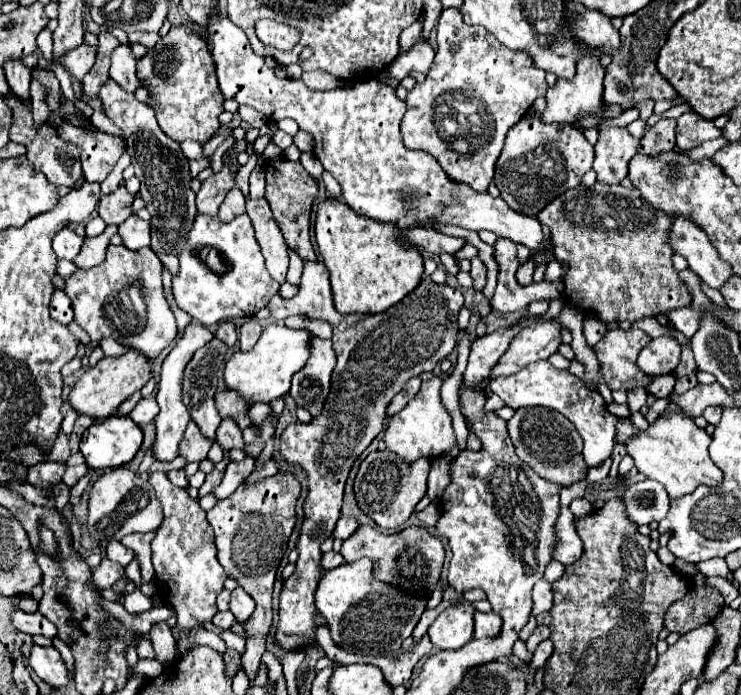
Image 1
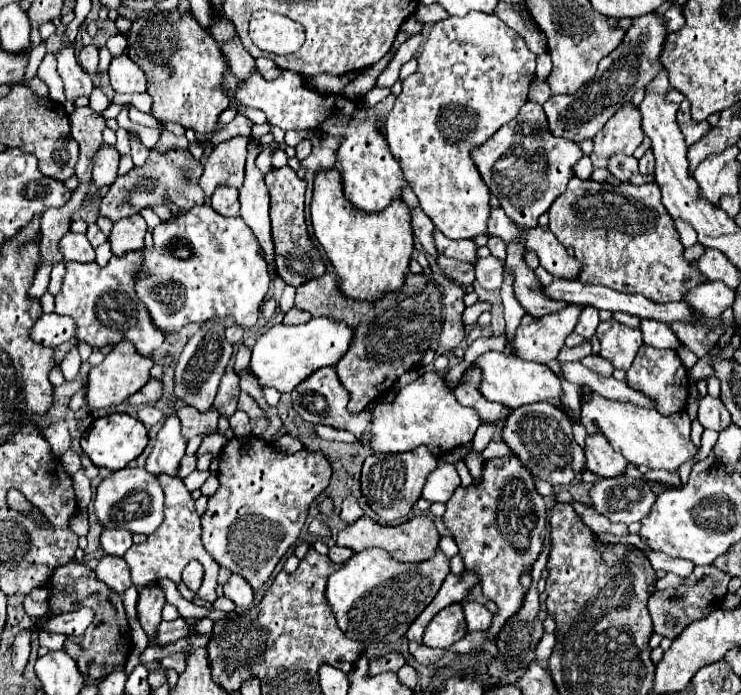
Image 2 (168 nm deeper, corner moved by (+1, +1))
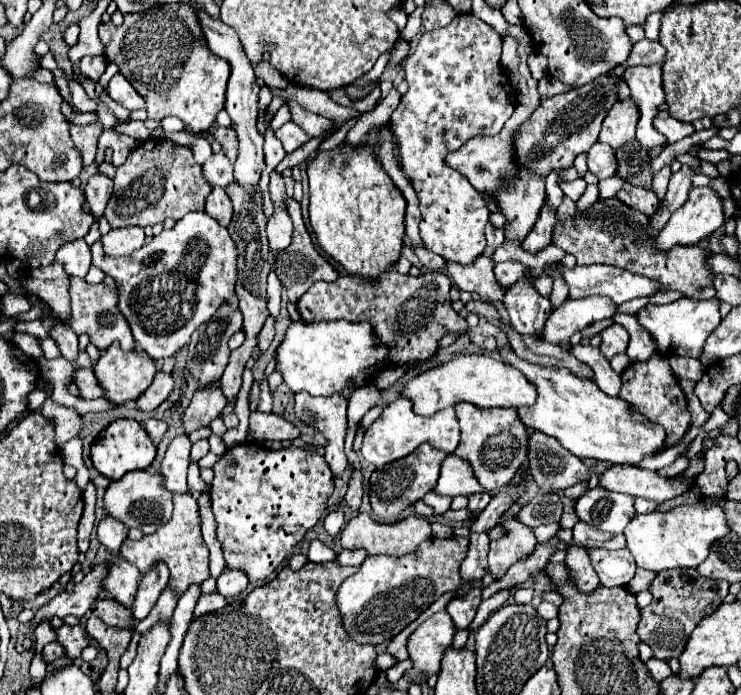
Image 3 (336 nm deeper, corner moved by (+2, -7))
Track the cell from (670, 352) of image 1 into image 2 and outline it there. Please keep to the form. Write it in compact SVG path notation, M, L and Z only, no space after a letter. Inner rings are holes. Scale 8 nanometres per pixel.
M642 346L638 350L630 370L626 372L626 384L632 390L638 390L644 396L648 396L656 404L656 410L660 414L676 414L686 408L688 384L690 384L688 372L682 366L682 362L674 350L658 350L652 346Z

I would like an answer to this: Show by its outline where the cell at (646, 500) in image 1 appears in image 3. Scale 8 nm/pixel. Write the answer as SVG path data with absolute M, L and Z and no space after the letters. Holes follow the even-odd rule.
M601 486L587 490L575 506L577 516L587 522L589 526L611 532L611 534L621 534L625 526L635 518L635 508L633 500L629 494L619 494L611 490L603 490Z

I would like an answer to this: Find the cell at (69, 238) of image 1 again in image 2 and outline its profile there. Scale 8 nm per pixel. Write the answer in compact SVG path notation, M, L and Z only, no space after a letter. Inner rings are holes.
M68 232L60 240L60 252L70 262L92 262L94 260L94 248L90 246L86 234L74 234Z

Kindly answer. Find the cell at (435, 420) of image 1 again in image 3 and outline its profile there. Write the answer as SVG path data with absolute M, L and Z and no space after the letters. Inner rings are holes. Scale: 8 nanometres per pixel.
M399 396L367 428L365 440L363 440L363 446L361 446L361 454L367 462L381 468L381 466L385 466L393 460L409 456L423 442L429 442L433 448L443 450L445 454L451 454L459 444L459 420L457 420L455 410L445 408L445 410L439 410L437 414L433 414L433 416L417 416L413 412L413 402L405 396Z

